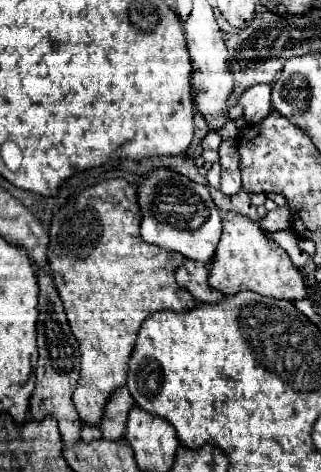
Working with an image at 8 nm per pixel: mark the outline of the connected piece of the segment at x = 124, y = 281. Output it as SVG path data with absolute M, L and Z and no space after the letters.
M108 179L84 189L52 217L48 265L52 269L50 275L54 277L56 289L64 301L70 329L78 339L82 353L80 379L72 401L84 423L98 425L98 417L102 417L102 401L110 397L112 389L124 385L130 349L134 347L142 321L154 311L186 311L196 305L196 299L186 289L176 287L174 269L178 269L182 259L184 257L176 251L168 251L166 257L164 249L144 243L138 237L138 201L134 201L134 187L130 187L124 179Z

